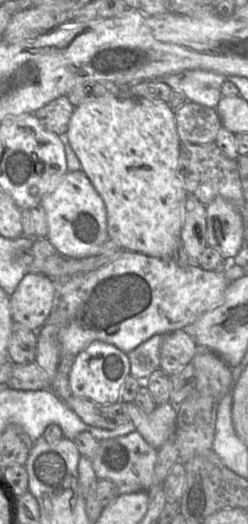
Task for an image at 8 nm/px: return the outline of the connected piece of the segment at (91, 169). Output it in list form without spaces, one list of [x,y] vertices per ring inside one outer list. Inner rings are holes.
[[[130,85],[121,86],[122,87],[119,89],[119,92],[104,95],[75,107],[69,122],[67,136],[76,156],[81,162],[82,171],[87,175],[105,203],[109,238],[113,239],[125,251],[137,252],[160,259],[172,259],[174,250],[181,241],[180,235],[184,219],[184,208],[186,198],[188,196],[179,174],[181,141],[176,129],[175,111],[167,102],[142,97],[133,92]]]

